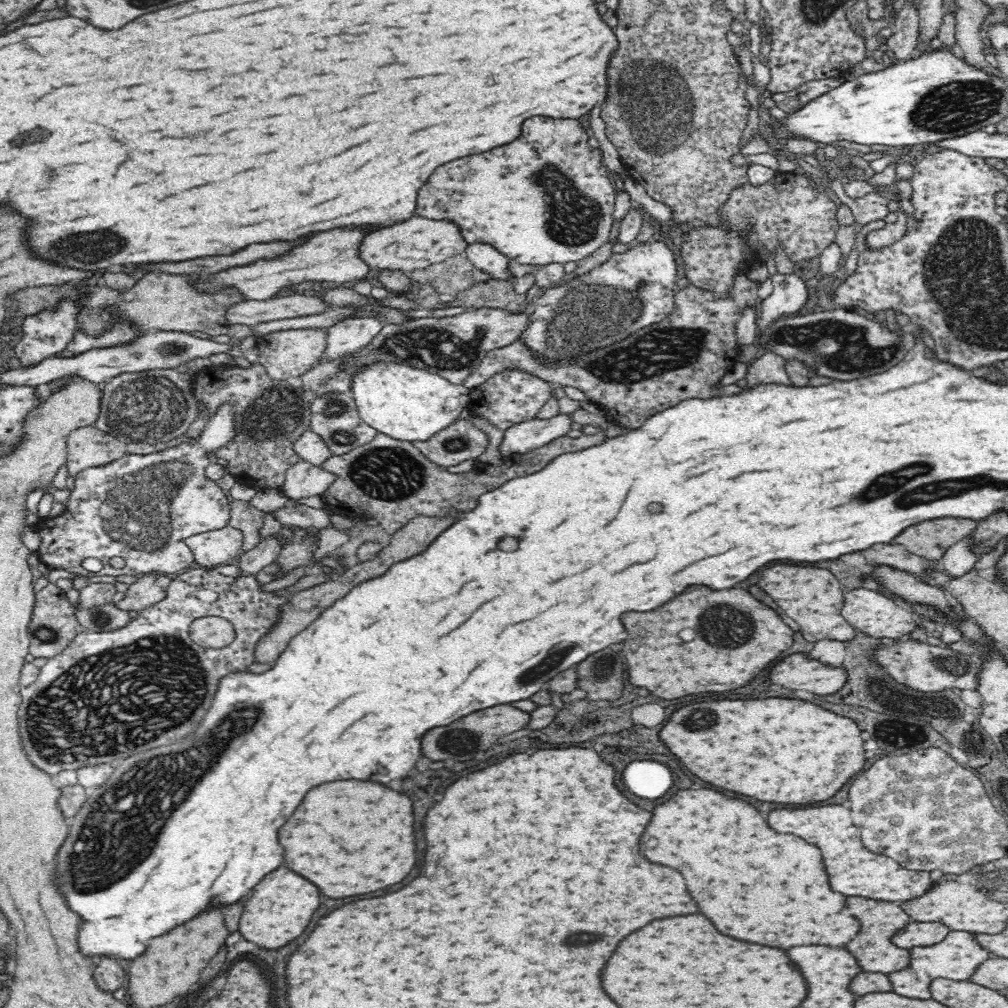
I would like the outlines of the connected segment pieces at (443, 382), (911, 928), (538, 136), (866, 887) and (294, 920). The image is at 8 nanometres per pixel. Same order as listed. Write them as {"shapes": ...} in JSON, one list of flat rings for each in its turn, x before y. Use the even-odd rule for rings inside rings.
{"shapes":[[[384,361,369,364,358,371,352,377,350,391,353,393,360,418,366,424,379,433,411,443,428,440,435,432,440,432,452,424,460,416,460,412,467,408,470,396,470,389,464,384,452,384,439,374,430,373,424,369]],[[912,922,904,930,900,930,894,936,894,944,900,948,914,948,914,946,930,946,938,944,946,938,951,928,946,928,944,924,934,924,934,922]],[[534,116,524,122,518,140,438,168,418,194,416,215,429,220,452,221,458,225,467,244,489,244,517,264,536,269,553,263,578,263,609,240,617,196,601,150,592,147,588,139,588,133,578,120]],[[838,804,822,806,822,808,804,808,804,810,772,810,768,814,768,824,776,832,798,834,800,838,814,842,822,850,832,890,842,892,846,896,904,902,926,894,937,877,937,874,931,872,904,870,900,868,898,862,866,850,858,836,858,828,854,828,852,824,850,810]],[[280,866,278,870,264,876,258,888,254,888,254,894,246,900,238,930,248,942,254,942,268,950,280,948,286,946,290,940,298,938,300,934,304,934,318,906,320,906,318,888,306,878,298,876,296,872]]]}

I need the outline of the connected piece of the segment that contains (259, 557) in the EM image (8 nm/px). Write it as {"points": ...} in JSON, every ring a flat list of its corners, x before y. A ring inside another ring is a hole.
{"points":[[285,526,280,530,280,536,268,536,258,543,256,548,248,550,239,557,238,566,245,574,256,574,262,568,275,562,275,558,282,550,284,543,289,543,293,535,294,526]]}

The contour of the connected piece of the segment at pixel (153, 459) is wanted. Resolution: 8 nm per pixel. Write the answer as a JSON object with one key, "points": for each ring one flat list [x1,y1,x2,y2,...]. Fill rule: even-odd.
{"points":[[226,402,226,404,220,404,220,406,218,406,218,412,210,418,209,422,203,428,201,435,193,439,191,443,180,443,175,447,156,451,147,455,126,453,122,458,113,460,114,462,110,462,110,464,106,464,106,466,86,468,83,472,78,473,75,476,74,489,71,491,68,501,65,504,66,508,64,512,57,517,40,518,33,526,42,539,37,550,39,560,49,568,58,568,58,570,62,568,62,570,68,570,68,572,74,572,74,574,85,577,94,575,82,567,82,562,84,562,86,558,98,558,98,560,102,562,103,568,96,573,98,576,122,576,122,574,128,574,128,576,143,576,150,573,176,573,180,572,180,570,184,570,184,568,190,568,190,564,194,564,195,557,193,556,191,549,185,544,185,540,188,539,189,536,200,534,201,532,218,530,229,524,230,498,227,493,216,485,215,481,212,481,205,476,205,469,206,466,210,464,206,458,206,454,212,453,216,449,227,445,234,438,234,435,235,416,233,413,233,406,231,406,229,402],[114,556,124,558,125,566,123,568,114,568,110,565,109,560,110,558,114,558]]}

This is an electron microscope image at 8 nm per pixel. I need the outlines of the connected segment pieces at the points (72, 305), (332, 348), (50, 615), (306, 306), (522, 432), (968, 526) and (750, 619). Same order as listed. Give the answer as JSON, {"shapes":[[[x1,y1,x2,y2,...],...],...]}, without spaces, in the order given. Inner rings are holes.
{"shapes":[[[64,299,55,306,55,309,41,310,33,315,28,315,22,324,22,337,16,342,15,356,20,360,23,367,31,367,42,360,60,354,66,350,66,346,78,330,77,319,80,306,72,299]],[[350,317,328,328,328,340,322,359,336,360,362,350,381,332,385,323,376,317]],[[48,583,47,586,35,594,33,615,29,624,29,653,34,658,52,658,64,650,71,640,87,628,82,626,75,615,73,604,66,598,63,591,56,584]],[[299,291,292,295,268,300,244,299,228,307,226,324,245,324,252,327,270,321,307,317,323,313,329,306,312,292]],[[558,414,552,418,530,419,504,431,502,442,498,445,500,454,506,459,511,454,526,454,535,448,548,444,551,440,564,437,570,431,570,414]],[[938,518,906,528,896,542,912,554,940,562,943,554,956,542,971,536,978,521,970,518]],[[698,586,698,590,688,588,686,592,666,602,662,608,656,608,654,612,626,612,622,616,622,622,628,630,628,640,624,642,622,652,628,662,630,682,636,686,648,688,652,694,664,700,682,698,686,694,720,692,726,688,736,690,744,686,754,676,758,676,762,670,766,670,768,664,774,662,784,650,792,646,792,634,794,634,784,624,784,620,780,618,776,610,758,602,744,588,728,588,728,590,718,590,718,592,706,586],[682,630,690,630,692,640,690,638,684,640,680,636]]]}

